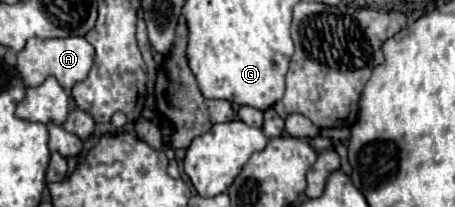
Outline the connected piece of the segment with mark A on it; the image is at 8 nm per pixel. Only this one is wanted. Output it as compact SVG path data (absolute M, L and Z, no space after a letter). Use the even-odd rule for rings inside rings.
M82 36L48 38L48 40L30 38L26 42L26 46L18 52L16 68L18 68L18 72L20 72L26 86L40 86L48 76L54 76L62 88L70 90L76 82L86 78L86 74L90 72L92 56L94 56L94 48Z

